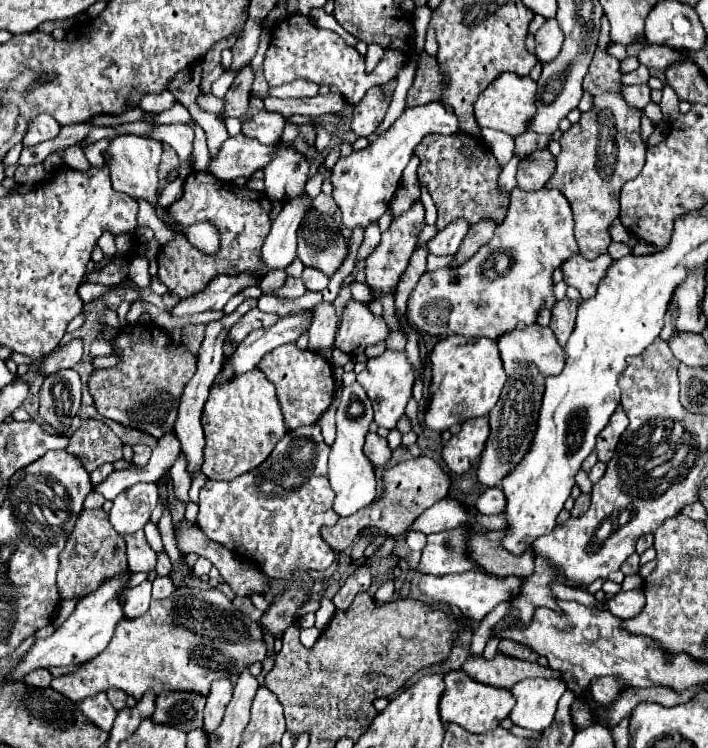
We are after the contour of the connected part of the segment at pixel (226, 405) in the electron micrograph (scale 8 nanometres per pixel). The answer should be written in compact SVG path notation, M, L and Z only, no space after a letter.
M258 368L210 390L202 414L202 426L206 434L202 472L210 480L234 480L236 476L254 470L270 456L278 440L288 432L274 386Z

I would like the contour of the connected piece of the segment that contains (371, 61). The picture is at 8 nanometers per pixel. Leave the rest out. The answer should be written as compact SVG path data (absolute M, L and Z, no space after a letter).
M376 44L368 46L368 54L366 54L366 70L368 70L368 72L376 68L376 64L378 64L380 58L382 58L382 54L384 54L384 50L382 50L380 46L376 46Z

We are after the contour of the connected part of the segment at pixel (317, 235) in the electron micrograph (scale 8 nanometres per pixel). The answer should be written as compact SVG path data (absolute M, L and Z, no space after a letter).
M308 210L298 234L298 258L304 266L322 270L328 276L342 266L348 246L340 232L330 230L330 214Z

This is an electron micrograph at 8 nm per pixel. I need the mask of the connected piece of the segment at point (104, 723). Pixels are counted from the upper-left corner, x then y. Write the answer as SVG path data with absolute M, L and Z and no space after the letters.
M100 692L100 694L92 696L92 698L82 700L80 710L84 712L86 718L90 718L90 722L96 722L96 726L100 726L100 728L106 730L106 732L112 730L112 722L114 722L114 718L116 718L116 714L118 714L118 712L112 708L112 704L108 702L108 698L106 698L104 692Z

